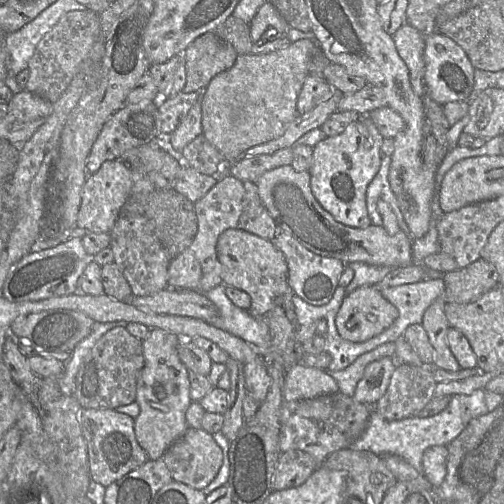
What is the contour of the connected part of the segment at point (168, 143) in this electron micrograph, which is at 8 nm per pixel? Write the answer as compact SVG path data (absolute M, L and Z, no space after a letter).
M199 94L199 99L179 126L170 135L160 135L159 133L156 138L161 148L180 155L183 148L202 133L202 106Z

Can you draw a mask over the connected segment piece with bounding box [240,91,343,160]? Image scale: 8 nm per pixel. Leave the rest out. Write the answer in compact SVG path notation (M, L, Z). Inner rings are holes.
M334 91L329 99L319 103L306 113L299 114L281 136L247 149L240 155L240 160L250 156L273 153L283 148L291 148L305 133L321 127L327 118L337 110L342 96L342 93Z

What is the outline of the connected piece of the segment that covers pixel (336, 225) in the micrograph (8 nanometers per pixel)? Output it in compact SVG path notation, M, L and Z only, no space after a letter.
M283 165L283 166L274 168L272 170L265 172L264 174L262 174L255 181L255 185L258 189L258 193L259 193L259 196L260 196L263 204L267 208L271 217L274 219L276 225L280 226L285 232L289 233L295 240L297 240L301 245L303 245L306 249L310 250L311 252L318 254L320 256L339 259L339 260L343 261L345 264L349 264L349 263L353 263L353 262L363 262L363 263L366 263L369 265L387 266L390 268L405 267L405 266L412 264L412 240L402 230L400 230L395 235L389 235L383 226L376 226L376 225L371 224L370 226L368 226L366 228L353 228L353 227L346 226L346 225L336 221L333 218L333 216L329 212L327 212L313 196L311 188L310 188L309 171L298 172L298 171L294 170L291 165Z

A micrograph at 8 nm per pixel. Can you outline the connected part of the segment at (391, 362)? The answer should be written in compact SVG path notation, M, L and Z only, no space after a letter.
M383 357L368 364L363 378L357 385L355 400L368 405L376 405L386 393L397 364L396 358L392 357Z

